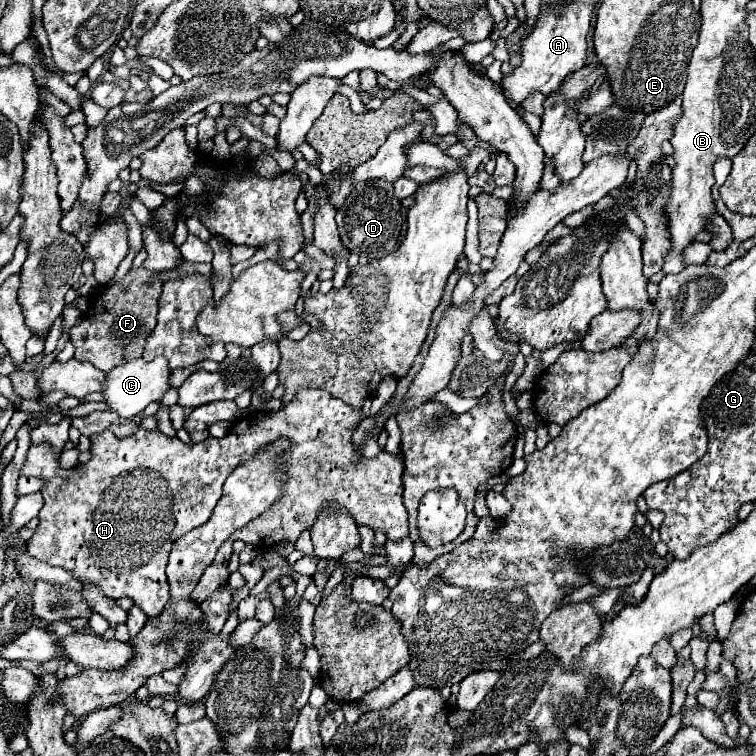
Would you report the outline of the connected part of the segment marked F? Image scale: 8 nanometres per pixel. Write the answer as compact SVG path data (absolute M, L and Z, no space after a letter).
M144 267L130 269L126 277L114 285L98 285L98 295L94 293L88 297L88 311L70 329L70 341L76 347L74 359L88 361L108 373L122 363L142 357L144 345L156 327L160 293L162 281L158 279L158 271L148 271Z

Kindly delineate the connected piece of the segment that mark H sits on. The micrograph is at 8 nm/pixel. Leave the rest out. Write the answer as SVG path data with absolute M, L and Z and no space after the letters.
M304 389L298 391L294 399L280 411L258 411L238 419L234 427L228 431L228 435L222 439L208 437L202 443L182 443L178 437L166 437L158 429L148 431L142 427L130 437L118 439L110 429L106 429L102 435L90 437L92 459L88 463L78 463L72 469L60 467L60 455L54 451L50 443L30 445L20 475L36 477L44 483L40 491L44 497L44 507L38 515L40 523L34 531L34 537L26 543L26 551L44 563L64 567L78 581L92 581L100 585L110 599L130 597L134 605L138 605L148 617L156 617L168 603L168 583L164 569L168 563L172 543L188 531L192 531L194 527L206 523L212 515L214 505L222 497L222 485L230 471L244 459L250 459L256 449L268 445L272 439L278 437L288 437L294 443L294 448L284 454L286 464L290 463L288 495L284 495L284 499L280 499L276 507L264 511L262 519L254 519L246 527L232 533L232 537L218 549L212 565L200 577L198 587L192 593L194 601L202 603L228 581L228 561L232 557L232 543L236 539L242 539L244 543L256 543L262 549L268 549L280 541L296 543L300 533L312 527L316 511L320 511L324 503L336 503L340 507L346 507L354 515L358 525L368 525L374 531L384 529L384 521L390 521L390 529L394 535L386 533L386 537L404 539L408 535L408 511L402 501L402 459L384 449L374 459L356 453L352 449L350 437L360 419L362 411L352 409L350 405L328 395L326 391Z

